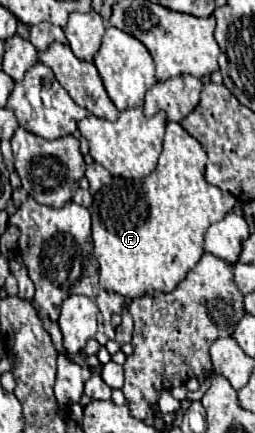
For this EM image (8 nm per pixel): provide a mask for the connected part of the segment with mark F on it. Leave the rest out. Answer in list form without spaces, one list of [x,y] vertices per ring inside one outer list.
[[[169,122],[159,164],[149,176],[141,180],[113,178],[107,186],[93,194],[93,204],[89,208],[93,218],[93,254],[99,262],[99,282],[107,292],[117,292],[129,298],[145,296],[147,290],[171,292],[199,262],[199,258],[203,256],[203,234],[238,202],[231,193],[205,182],[205,162],[207,154],[201,144],[193,136],[189,136],[177,122]]]

